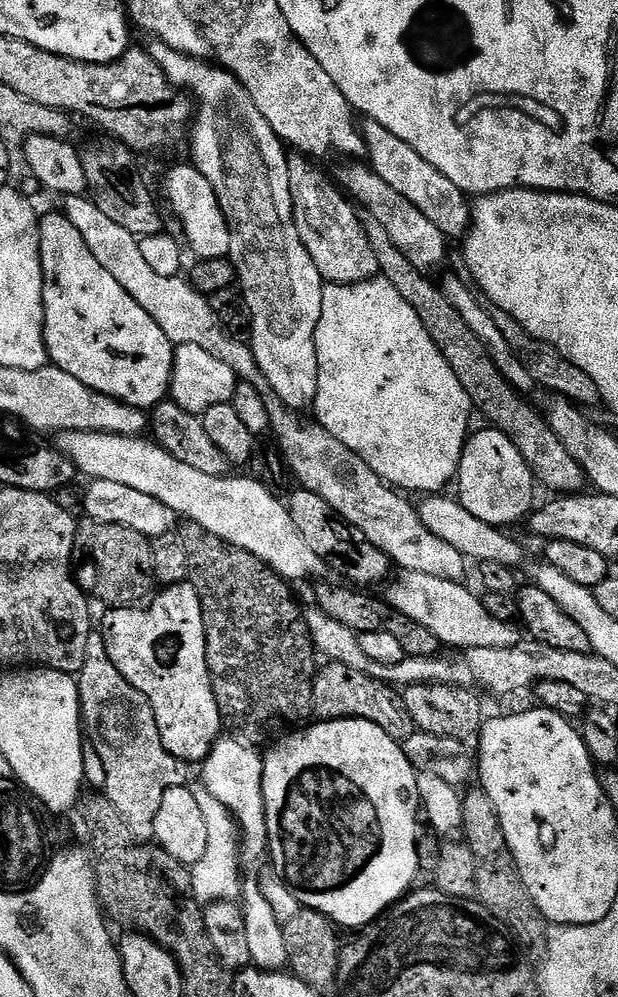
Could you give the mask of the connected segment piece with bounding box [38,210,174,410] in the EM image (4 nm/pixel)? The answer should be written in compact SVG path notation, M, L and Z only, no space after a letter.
M56 210L49 216L41 215L38 223L40 225L40 261L44 275L44 345L48 351L49 361L55 367L66 370L66 374L74 374L74 378L78 378L78 382L90 386L90 390L98 390L102 394L120 401L121 404L129 404L145 410L155 408L169 395L172 387L172 353L174 351L172 340L166 338L166 334L162 334L162 326L158 326L158 322L154 322L154 318L150 318L150 314L146 314L146 310L142 310L142 306L138 306L138 302L134 302L134 298L130 298L130 294L126 294L126 290L122 286L118 286L118 281L99 264L98 258L94 258L94 254L90 254L90 246L86 246L86 238L82 238L82 234L78 234L74 222L70 222L70 218L66 218L63 211Z

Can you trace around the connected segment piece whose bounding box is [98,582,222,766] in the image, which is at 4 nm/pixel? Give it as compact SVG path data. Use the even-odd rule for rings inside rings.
M190 582L170 584L147 606L113 608L105 613L104 621L101 624L99 621L98 628L104 634L110 662L114 662L114 666L122 670L122 678L126 678L126 682L130 682L130 686L134 686L134 690L141 692L150 702L150 710L154 710L154 718L158 722L158 734L162 734L162 746L166 746L174 758L185 764L199 765L221 739L222 721L208 673L204 615L194 586Z

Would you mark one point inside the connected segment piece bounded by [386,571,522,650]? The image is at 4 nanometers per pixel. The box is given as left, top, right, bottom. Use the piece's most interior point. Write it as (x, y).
(455, 616)

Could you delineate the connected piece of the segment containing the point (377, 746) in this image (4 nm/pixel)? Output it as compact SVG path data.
M365 720L316 722L311 726L304 726L299 730L287 733L283 738L277 739L267 751L263 753L262 790L264 791L266 826L268 827L267 855L270 860L272 856L272 864L276 867L277 872L275 875L291 889L297 901L305 909L321 912L323 916L332 921L333 925L339 926L341 929L343 929L342 927L356 928L352 930L363 929L378 917L383 916L417 883L417 881L415 882L416 867L420 864L420 856L416 853L416 815L418 817L421 815L422 805L416 781L418 775L416 768L406 758L401 741L390 738L390 734L386 734L386 730L382 730L382 726L374 726L374 722Z

